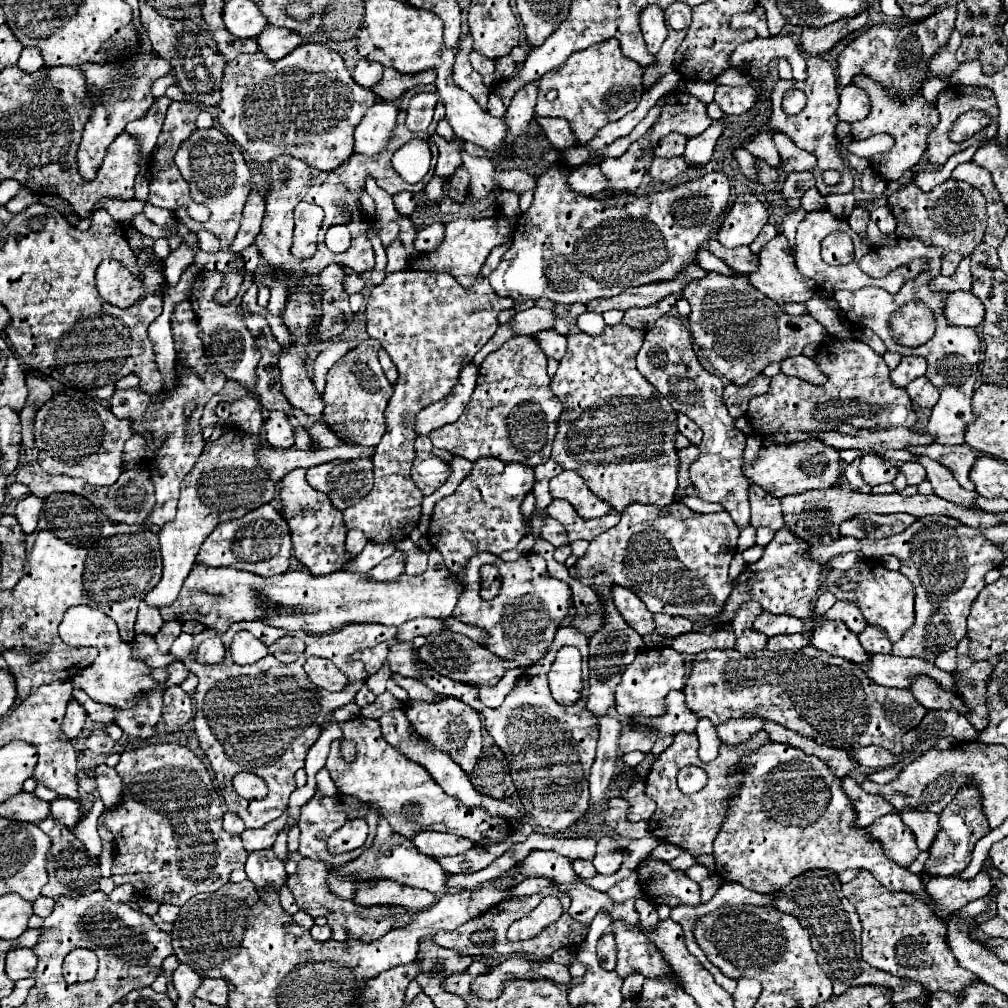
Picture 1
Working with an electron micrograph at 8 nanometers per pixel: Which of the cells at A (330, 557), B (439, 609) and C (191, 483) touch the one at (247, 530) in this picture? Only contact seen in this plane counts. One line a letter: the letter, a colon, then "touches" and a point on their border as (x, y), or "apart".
A: touches (289, 533)
B: touches (240, 569)
C: touches (223, 523)

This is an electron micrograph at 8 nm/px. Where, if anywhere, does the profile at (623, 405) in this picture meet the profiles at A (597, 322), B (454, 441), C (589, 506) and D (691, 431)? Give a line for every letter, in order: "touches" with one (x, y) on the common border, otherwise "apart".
A: touches (589, 333)
B: touches (559, 415)
C: touches (587, 485)
D: touches (676, 422)

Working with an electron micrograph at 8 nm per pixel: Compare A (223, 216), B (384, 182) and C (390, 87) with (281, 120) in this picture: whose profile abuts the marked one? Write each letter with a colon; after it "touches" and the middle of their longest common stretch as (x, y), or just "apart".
A: touches (231, 139)
B: touches (310, 164)
C: touches (374, 94)

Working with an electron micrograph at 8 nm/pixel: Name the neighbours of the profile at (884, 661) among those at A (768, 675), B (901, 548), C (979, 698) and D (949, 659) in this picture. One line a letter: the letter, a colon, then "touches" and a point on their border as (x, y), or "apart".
A: touches (880, 684)
B: touches (912, 656)
C: touches (954, 681)
D: touches (941, 668)

